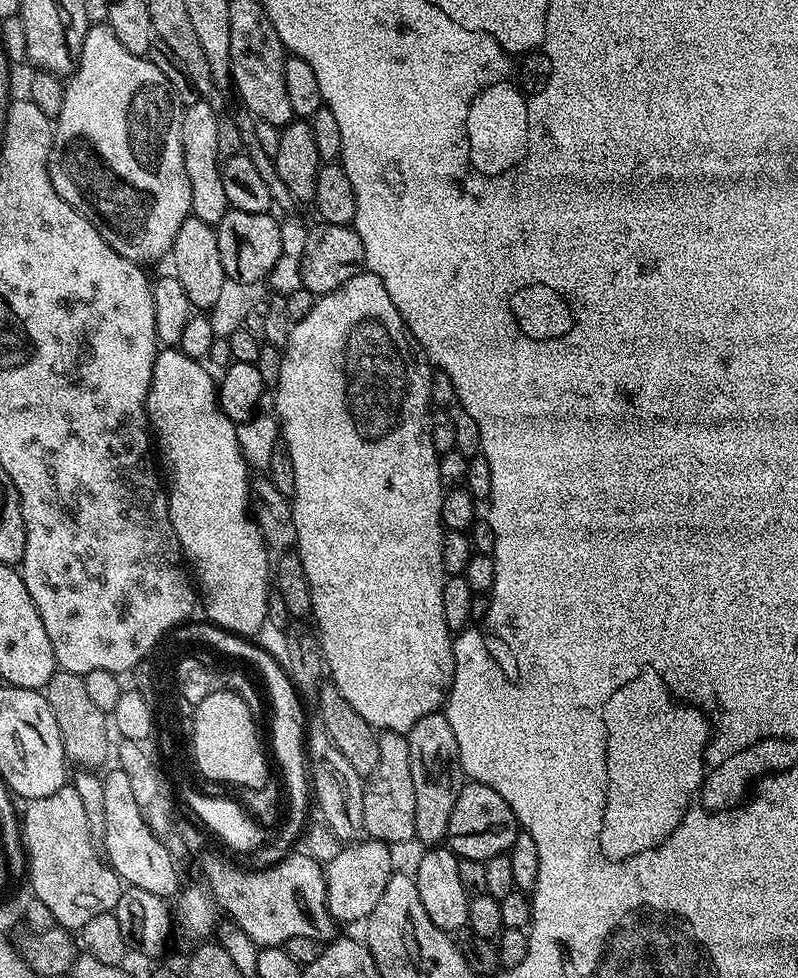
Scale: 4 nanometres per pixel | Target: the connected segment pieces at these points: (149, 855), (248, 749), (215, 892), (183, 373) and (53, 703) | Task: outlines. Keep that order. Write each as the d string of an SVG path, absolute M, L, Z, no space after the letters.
M116 766L113 767L113 772L103 773L102 779L106 806L106 828L102 852L107 863L116 871L125 885L150 890L150 894L158 894L165 898L175 897L181 887L180 876L176 873L177 861L173 860L166 846L162 846L162 842L154 836L150 826L143 820L138 804L134 802L134 795L131 794L130 782L127 781L126 774Z
M215 692L210 698L202 698L193 714L193 758L196 760L195 771L201 772L205 781L216 781L223 786L237 784L240 788L255 790L263 788L270 780L268 775L269 757L266 755L266 744L260 741L260 732L256 729L254 709L246 706L242 698L233 692Z
M291 854L272 868L243 870L212 860L204 868L204 876L213 898L232 915L235 927L255 945L282 946L291 936L306 936L321 942L337 939L338 928L328 912L325 869L311 856Z
M176 346L157 351L152 367L152 384L148 388L148 422L154 433L155 447L156 444L160 447L158 460L166 477L170 522L180 541L180 551L194 573L202 608L204 604L204 612L208 615L205 617L226 631L252 638L269 619L274 560L250 507L250 465L239 446L237 425L224 413L217 381L214 376L212 380L211 374L202 365L199 359L188 357Z
M57 670L42 691L50 702L50 710L54 710L54 722L58 722L58 734L62 738L65 757L71 763L73 760L78 764L76 766L83 766L88 770L99 769L99 764L108 756L110 724L106 719L106 713L98 710L98 705L90 699L84 677L76 672Z

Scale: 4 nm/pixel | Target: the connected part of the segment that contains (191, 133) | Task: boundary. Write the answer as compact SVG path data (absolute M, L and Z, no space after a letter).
M204 98L193 99L193 104L183 109L182 122L182 154L186 162L186 174L190 178L190 194L192 195L191 215L202 218L202 222L218 225L229 210L226 189L223 185L222 159L217 149L218 124L221 117L211 108Z

